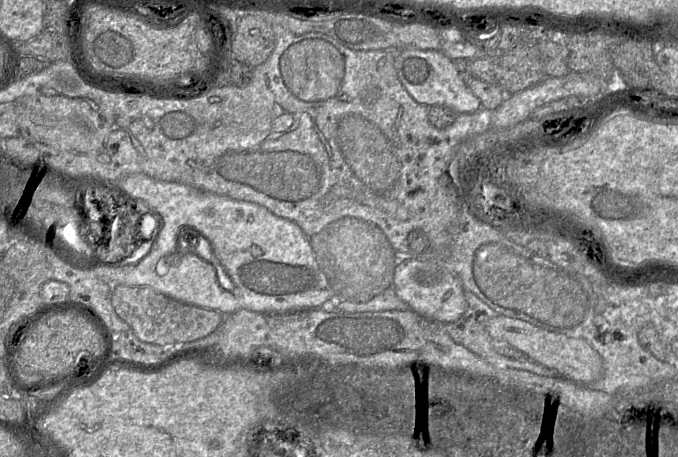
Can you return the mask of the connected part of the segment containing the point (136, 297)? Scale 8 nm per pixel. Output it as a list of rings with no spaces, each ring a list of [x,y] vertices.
[[[113,286],[111,303],[116,314],[129,325],[130,330],[140,341],[158,345],[201,339],[219,328],[225,317],[216,310],[173,300],[150,286]]]

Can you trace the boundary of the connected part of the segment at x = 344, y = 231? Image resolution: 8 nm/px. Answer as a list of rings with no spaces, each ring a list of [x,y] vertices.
[[[344,218],[309,239],[316,261],[334,290],[336,300],[365,302],[392,287],[396,255],[384,235],[373,226]]]

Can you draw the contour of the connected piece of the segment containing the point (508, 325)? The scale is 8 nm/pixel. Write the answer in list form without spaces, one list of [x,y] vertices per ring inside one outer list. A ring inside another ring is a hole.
[[[497,315],[488,322],[488,333],[492,339],[507,342],[528,358],[557,370],[561,377],[576,383],[591,384],[602,377],[602,357],[584,339],[548,331],[527,321],[504,315]]]

